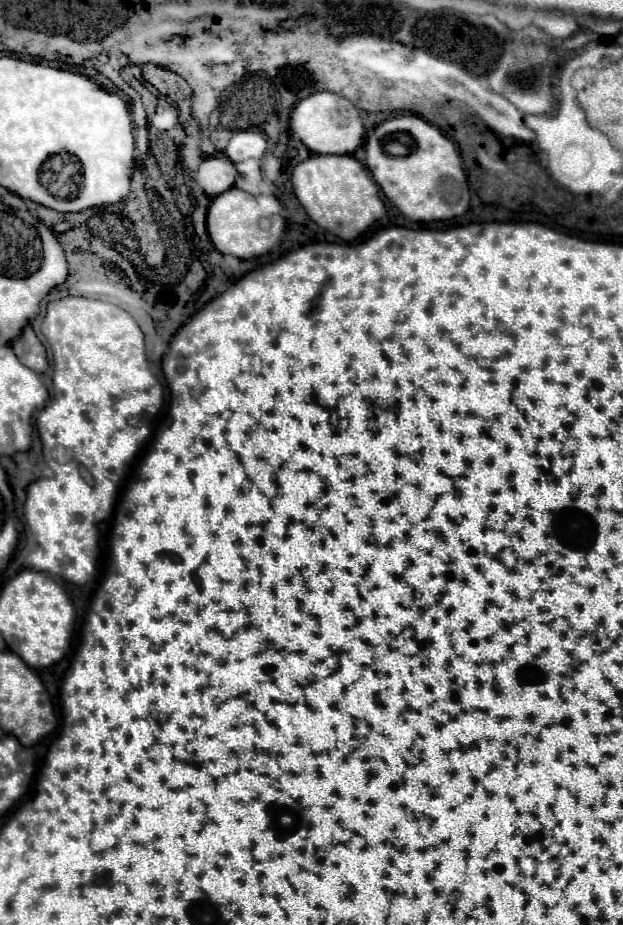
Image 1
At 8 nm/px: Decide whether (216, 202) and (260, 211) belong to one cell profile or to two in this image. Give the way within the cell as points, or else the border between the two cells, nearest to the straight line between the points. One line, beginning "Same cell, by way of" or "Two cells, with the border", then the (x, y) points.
Same cell, by way of (239, 200)

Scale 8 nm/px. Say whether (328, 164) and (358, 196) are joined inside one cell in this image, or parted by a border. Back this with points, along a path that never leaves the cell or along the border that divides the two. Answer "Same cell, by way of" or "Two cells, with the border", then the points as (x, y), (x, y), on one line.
Same cell, by way of (341, 183)

